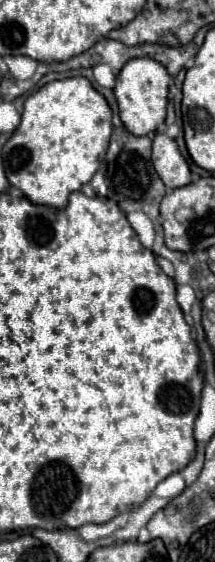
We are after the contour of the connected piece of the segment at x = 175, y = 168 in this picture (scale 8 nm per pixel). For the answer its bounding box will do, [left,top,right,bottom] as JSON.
[153,132,191,192]

